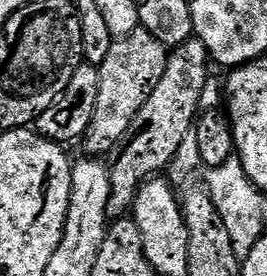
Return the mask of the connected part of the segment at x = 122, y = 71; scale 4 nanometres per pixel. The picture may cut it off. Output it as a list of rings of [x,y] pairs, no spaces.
[[[142,26],[112,43],[109,58],[98,65],[101,94],[97,94],[97,110],[93,110],[93,122],[89,122],[85,137],[85,145],[92,157],[106,157],[106,152],[114,153],[122,145],[133,118],[137,118],[141,106],[145,106],[149,94],[153,94],[157,82],[161,82],[168,55],[168,45],[161,43]]]

